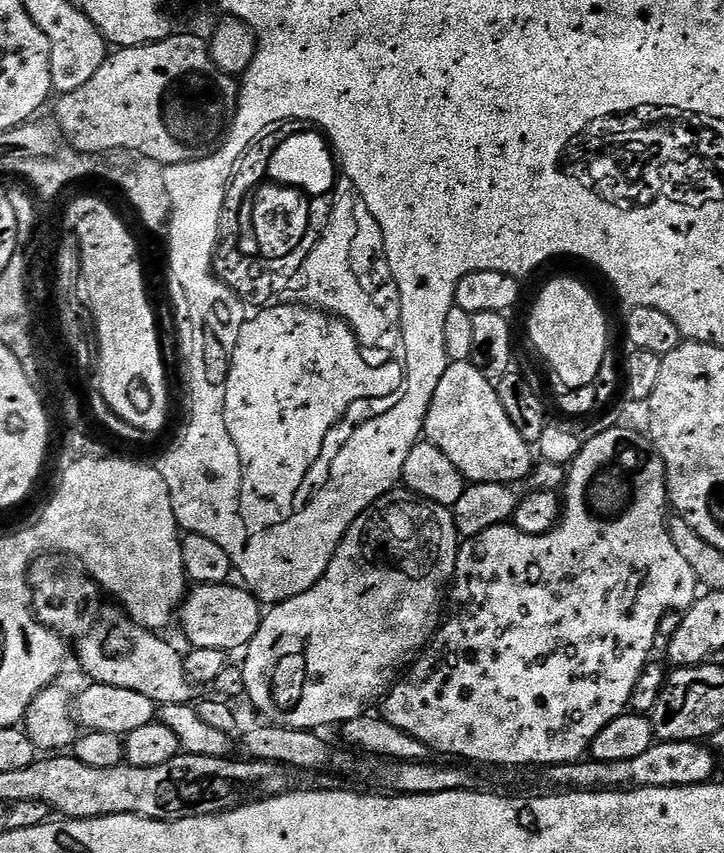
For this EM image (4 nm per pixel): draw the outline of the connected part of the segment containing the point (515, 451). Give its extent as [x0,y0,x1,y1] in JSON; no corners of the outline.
[423,362,534,485]

